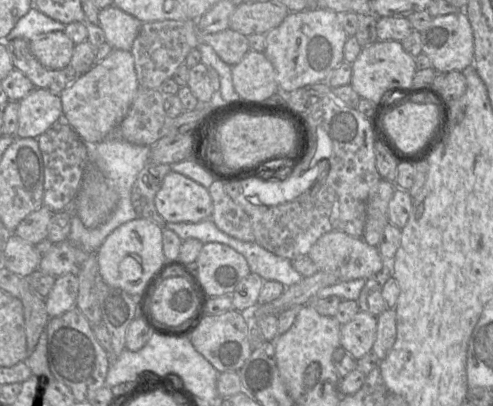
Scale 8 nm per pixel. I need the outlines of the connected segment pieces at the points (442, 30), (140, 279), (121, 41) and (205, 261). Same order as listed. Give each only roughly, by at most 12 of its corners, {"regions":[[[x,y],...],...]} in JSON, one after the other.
{"regions":[[[464,11],[433,17],[422,53],[438,73],[474,63]],[[137,217],[96,252],[99,278],[138,297],[166,260],[162,227]],[[114,5],[99,10],[106,43],[130,51],[142,23]],[[208,242],[190,264],[205,299],[251,273],[230,246]]]}

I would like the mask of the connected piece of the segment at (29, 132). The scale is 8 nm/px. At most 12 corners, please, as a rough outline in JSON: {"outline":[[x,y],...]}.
{"outline":[[33,89],[18,102],[16,137],[37,139],[63,120],[60,95]]}

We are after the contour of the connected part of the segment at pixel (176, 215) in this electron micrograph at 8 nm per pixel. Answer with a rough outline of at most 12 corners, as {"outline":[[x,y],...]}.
{"outline":[[172,170],[154,204],[168,223],[213,211],[208,189]]}

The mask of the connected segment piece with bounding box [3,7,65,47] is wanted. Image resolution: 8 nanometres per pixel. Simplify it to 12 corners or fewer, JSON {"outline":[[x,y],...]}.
{"outline":[[32,7],[5,42],[64,30],[64,24]]}

